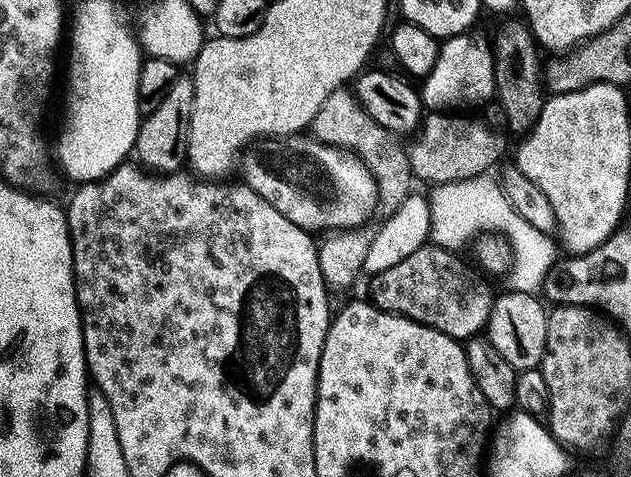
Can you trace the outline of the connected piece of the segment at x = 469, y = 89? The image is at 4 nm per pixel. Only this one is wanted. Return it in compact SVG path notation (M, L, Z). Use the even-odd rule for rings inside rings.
M476 33L459 34L440 42L438 60L418 90L425 107L432 106L428 108L436 112L452 112L455 106L479 107L495 95L495 64L484 64L484 50L490 42Z

